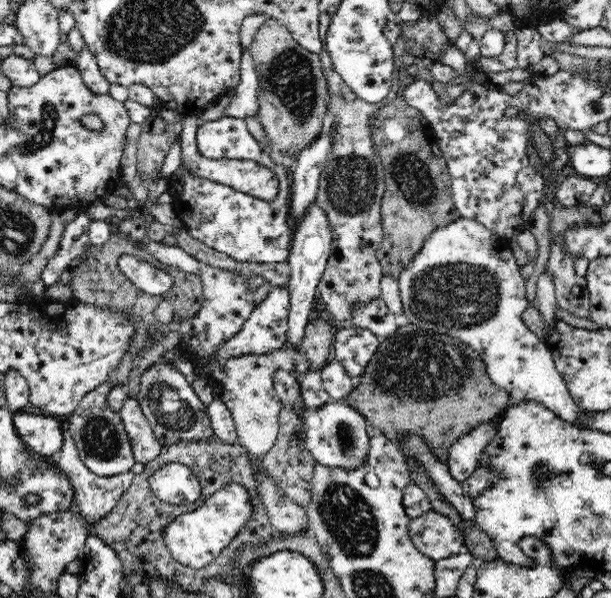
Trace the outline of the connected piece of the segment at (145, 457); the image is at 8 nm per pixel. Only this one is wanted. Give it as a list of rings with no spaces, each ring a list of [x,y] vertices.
[[[128,396],[124,407],[119,413],[126,430],[131,450],[134,453],[135,463],[144,465],[154,461],[161,453],[161,443],[156,439],[150,422],[147,420],[145,413],[138,399]]]

